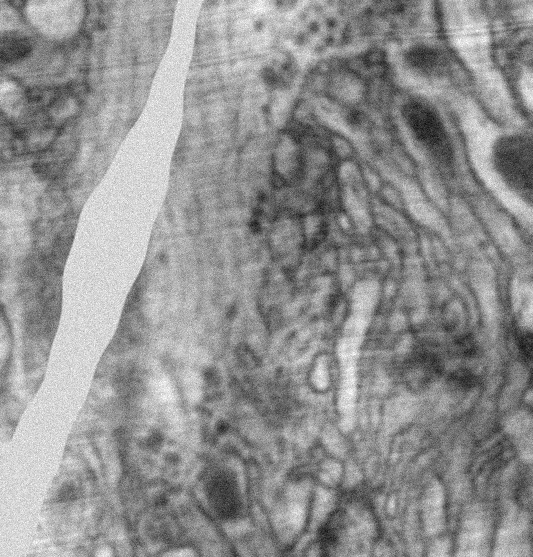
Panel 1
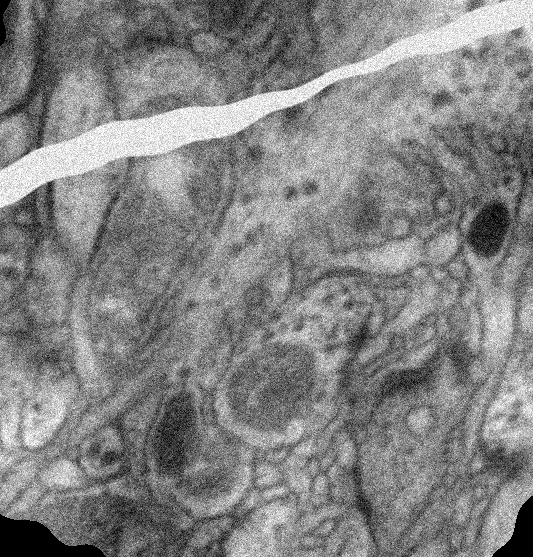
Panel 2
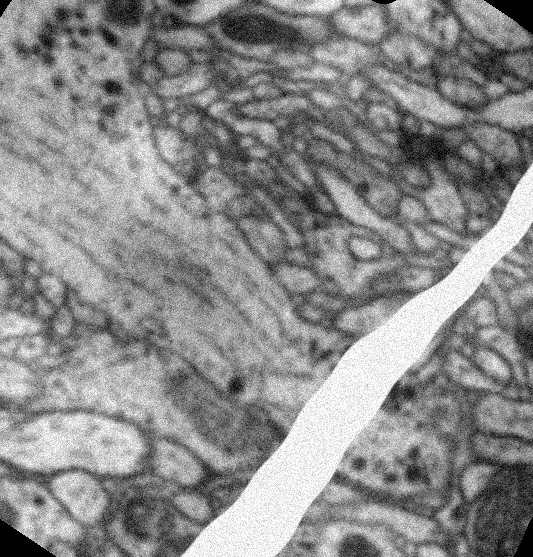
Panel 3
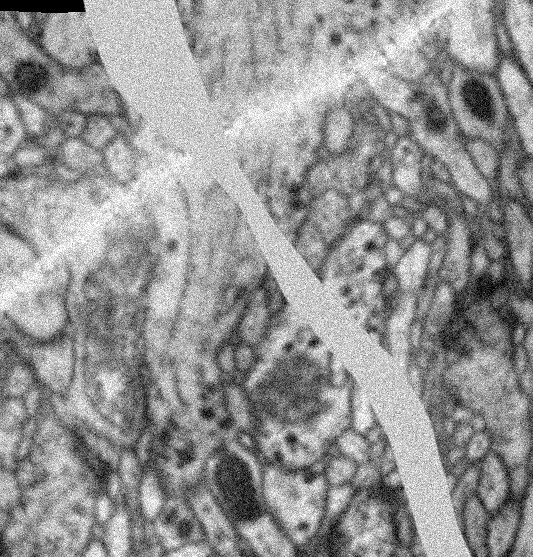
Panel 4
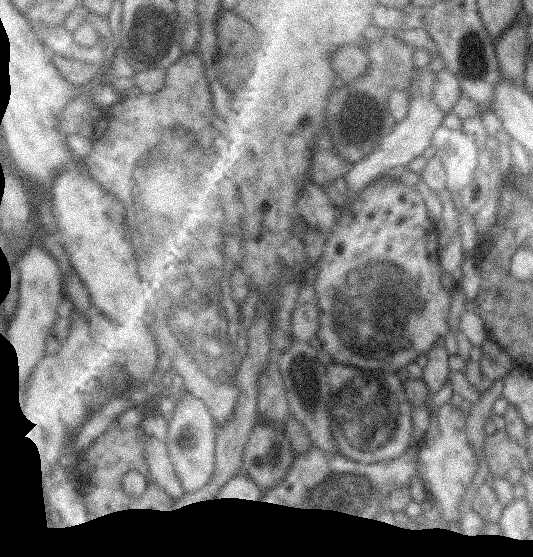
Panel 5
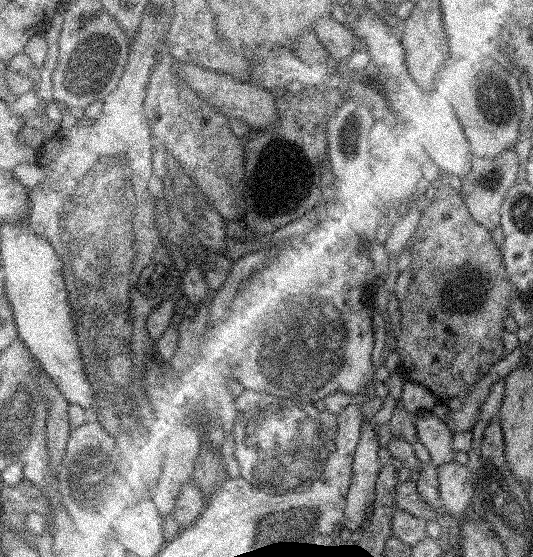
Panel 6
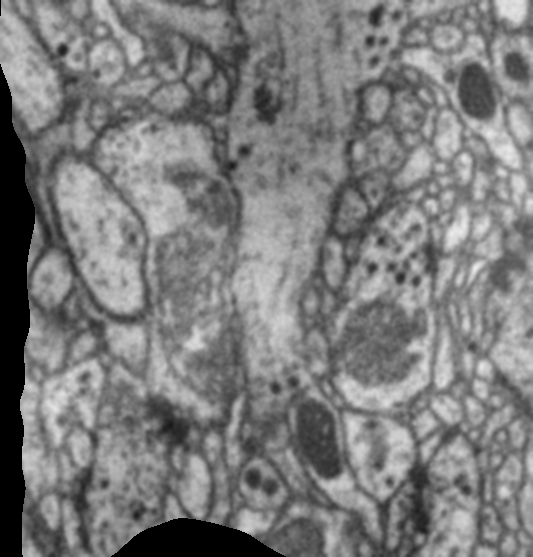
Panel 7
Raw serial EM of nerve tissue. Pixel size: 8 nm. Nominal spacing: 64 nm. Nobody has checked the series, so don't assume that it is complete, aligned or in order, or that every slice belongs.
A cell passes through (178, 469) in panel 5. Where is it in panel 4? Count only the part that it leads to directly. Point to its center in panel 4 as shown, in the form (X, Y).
(117, 537)

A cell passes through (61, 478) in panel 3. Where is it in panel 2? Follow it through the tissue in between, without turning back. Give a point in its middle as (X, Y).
(11, 140)

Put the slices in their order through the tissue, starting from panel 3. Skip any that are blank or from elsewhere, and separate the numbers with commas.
3, 1, 4, 7, 2, 5, 6

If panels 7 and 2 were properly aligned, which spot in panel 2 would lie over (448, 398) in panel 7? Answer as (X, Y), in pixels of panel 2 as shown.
(303, 465)

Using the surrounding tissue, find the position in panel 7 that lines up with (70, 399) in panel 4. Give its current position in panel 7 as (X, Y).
(148, 363)

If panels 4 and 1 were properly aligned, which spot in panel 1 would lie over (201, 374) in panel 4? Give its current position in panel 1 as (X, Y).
(207, 375)

